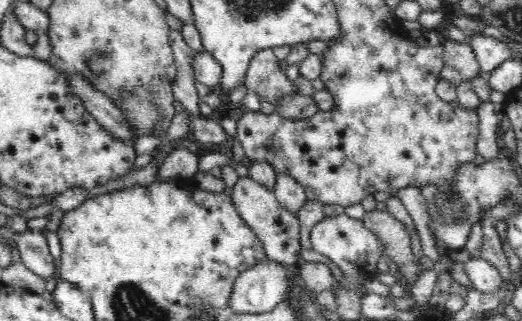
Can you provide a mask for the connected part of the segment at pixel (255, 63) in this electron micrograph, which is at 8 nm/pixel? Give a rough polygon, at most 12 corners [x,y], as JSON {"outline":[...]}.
{"outline":[[273,48],[251,59],[244,82],[274,108],[298,94]]}

